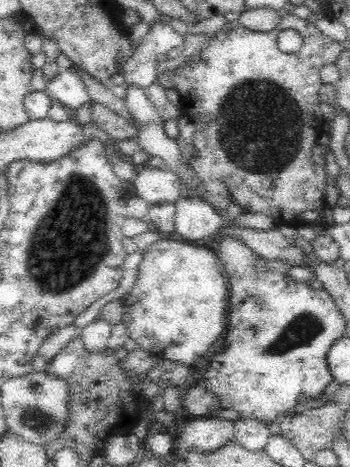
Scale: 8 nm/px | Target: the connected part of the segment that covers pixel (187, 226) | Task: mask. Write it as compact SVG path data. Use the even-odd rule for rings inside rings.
M179 198L174 203L175 232L192 242L210 236L226 223L215 208L201 198Z

